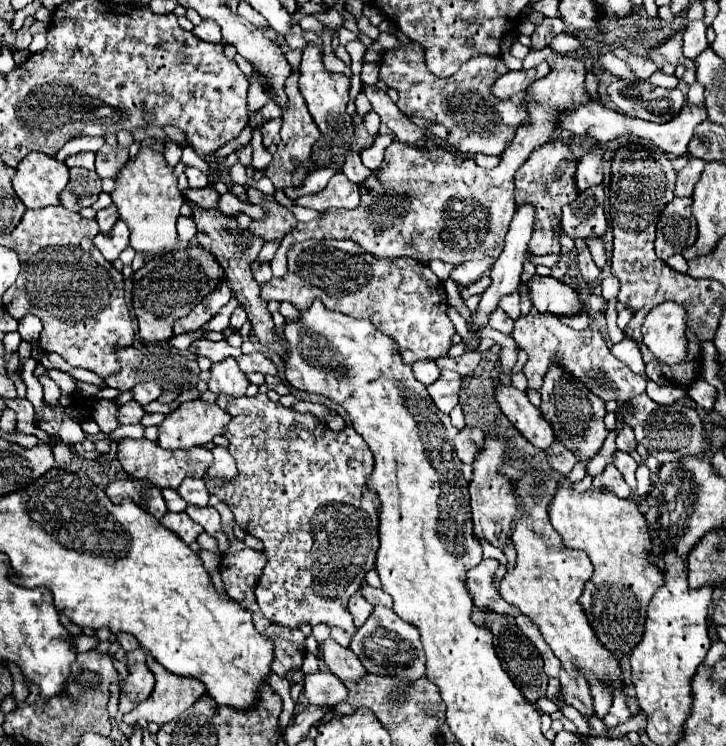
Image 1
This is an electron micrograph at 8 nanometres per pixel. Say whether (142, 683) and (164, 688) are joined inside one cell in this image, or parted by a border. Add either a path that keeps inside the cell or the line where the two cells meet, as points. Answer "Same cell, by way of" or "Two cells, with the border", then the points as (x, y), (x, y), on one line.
Two cells, with the border (131, 711), (139, 703), (146, 701), (155, 688), (156, 681), (154, 675), (146, 663)

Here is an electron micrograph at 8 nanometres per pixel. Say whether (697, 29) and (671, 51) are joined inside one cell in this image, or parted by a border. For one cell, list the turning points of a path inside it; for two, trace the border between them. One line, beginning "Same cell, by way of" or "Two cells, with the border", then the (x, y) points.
Two cells, with the border (683, 30), (682, 52), (684, 53), (684, 56), (687, 59), (695, 61)

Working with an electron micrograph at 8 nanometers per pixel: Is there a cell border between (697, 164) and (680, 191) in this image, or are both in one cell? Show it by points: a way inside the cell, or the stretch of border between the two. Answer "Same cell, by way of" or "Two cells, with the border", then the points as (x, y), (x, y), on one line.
Same cell, by way of (681, 191)

